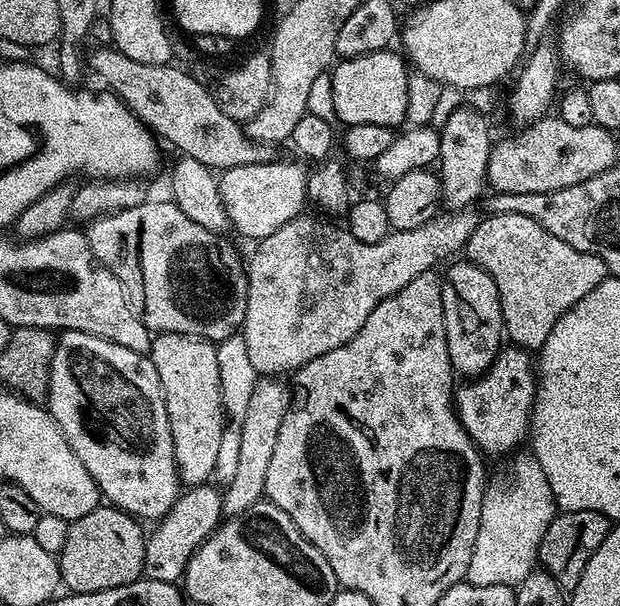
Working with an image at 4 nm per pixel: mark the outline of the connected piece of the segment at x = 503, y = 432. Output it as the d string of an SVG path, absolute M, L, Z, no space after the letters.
M511 344L501 349L500 355L490 364L490 368L479 378L465 381L465 386L457 385L454 390L456 415L464 431L481 455L511 455L520 441L530 434L532 401L536 398L537 371L534 358L529 351Z

